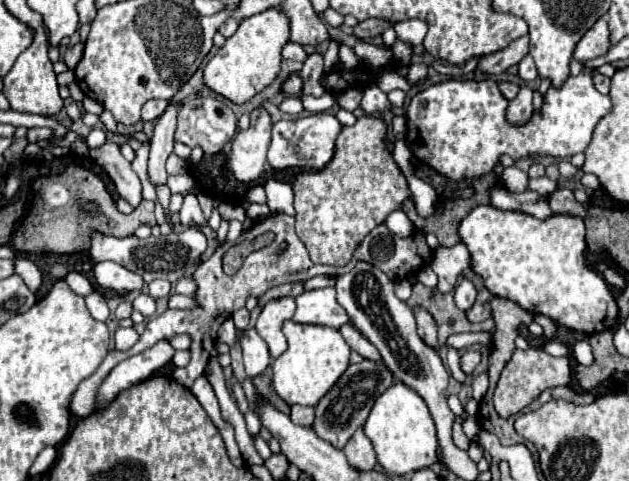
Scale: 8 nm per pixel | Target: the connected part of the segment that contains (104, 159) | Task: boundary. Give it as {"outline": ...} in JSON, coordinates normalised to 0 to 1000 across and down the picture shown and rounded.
{"outline":[[[170,293],[167,301],[161,301],[154,310],[141,310],[141,322],[154,343],[161,343],[173,360],[173,368],[180,372],[180,380],[186,389],[186,401],[208,430],[218,430],[227,418],[224,376],[215,364],[215,356],[208,351],[208,339],[192,322],[186,297]]]}

